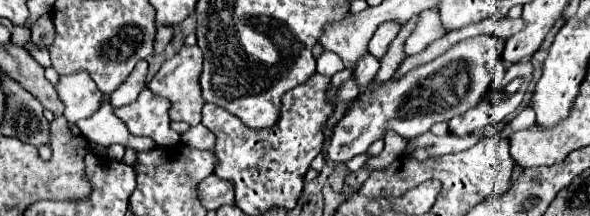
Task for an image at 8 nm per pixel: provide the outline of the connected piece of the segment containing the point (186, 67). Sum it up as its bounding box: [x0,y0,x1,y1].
[148,45,204,125]

